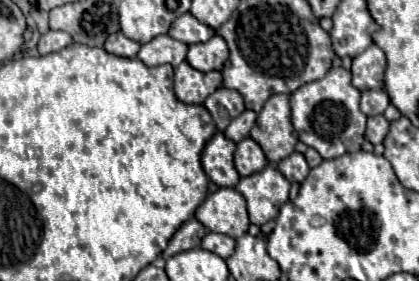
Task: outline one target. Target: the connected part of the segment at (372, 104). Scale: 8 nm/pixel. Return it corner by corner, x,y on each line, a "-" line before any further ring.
364,89
362,91
362,99
360,99
360,111
364,115
378,115
384,113
386,107
390,105
390,99
386,95
386,91
382,89

